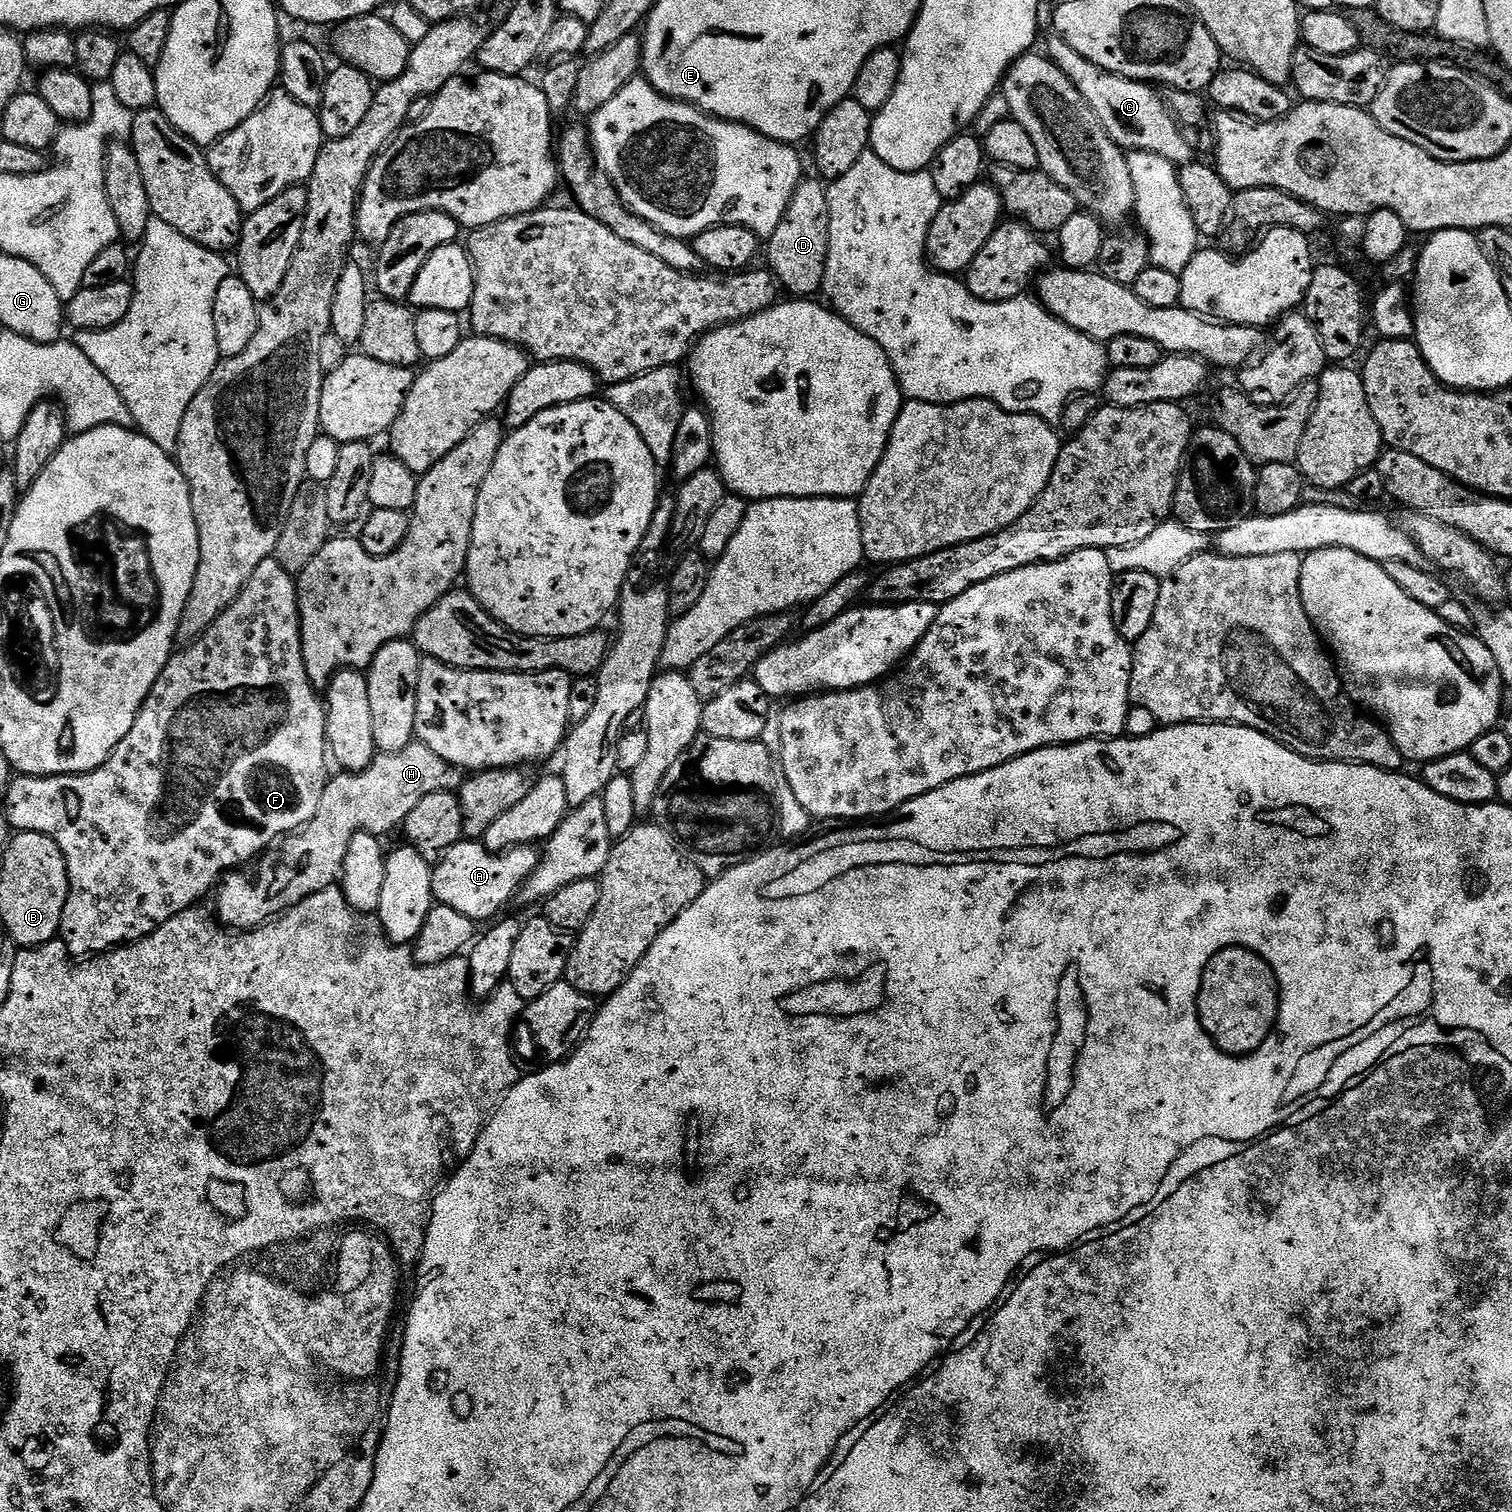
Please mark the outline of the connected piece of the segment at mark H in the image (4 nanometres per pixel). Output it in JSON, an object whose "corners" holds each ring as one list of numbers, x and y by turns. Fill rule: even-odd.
{"corners":[[413,742,410,746,406,746,406,750,398,750,397,752,380,752,374,758,374,762,370,762,370,766,366,770,361,772,346,772,341,771,339,776,331,777,325,783,324,793,322,794,322,802,320,803,320,809,318,814,314,814,314,818,310,823,304,825,298,832,289,832,287,836,283,837,279,841,278,847,273,846,263,853,262,860,266,863,272,864,272,888,268,885,268,880,264,876,236,876,240,874,232,874,223,881,220,891,226,895,220,900,220,912,218,911,218,920,223,927,229,930,235,930,241,934,245,932,251,932,254,928,259,928,261,924,267,924,269,920,273,919,277,914,287,912,293,904,302,902,306,898,310,898,310,894,318,894,318,890,326,890,333,887,339,881,340,877,344,875,344,863,346,862,346,850,350,846,350,842,354,838,354,834,359,832,369,832,375,836,384,838,387,837,387,832,392,832,403,825,404,819,410,814,410,810,414,810,414,806,418,806,418,802,422,802,422,798,426,798,426,794,438,794,439,792,456,792,462,785,464,785,466,779,465,769,456,768,453,764,448,764,442,758,438,758,438,754,434,754,434,750,430,750,430,746,419,742]]}

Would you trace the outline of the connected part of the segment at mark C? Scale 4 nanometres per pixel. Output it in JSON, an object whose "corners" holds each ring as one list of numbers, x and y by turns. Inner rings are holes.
{"corners":[[1049,36,1046,49,1048,59,1060,67,1062,74,1066,74,1070,82,1074,82,1082,98,1086,98,1090,110,1098,114,1098,122,1102,122,1106,134,1110,134,1119,148,1123,148,1125,153,1158,154,1177,166,1193,163,1194,145,1189,133,1184,131,1165,104,1163,95,1153,85,1145,84,1142,80,1122,78,1112,72,1103,72,1098,66,1094,66,1094,62,1082,58,1082,54,1078,54,1078,50,1071,48,1061,36]]}

